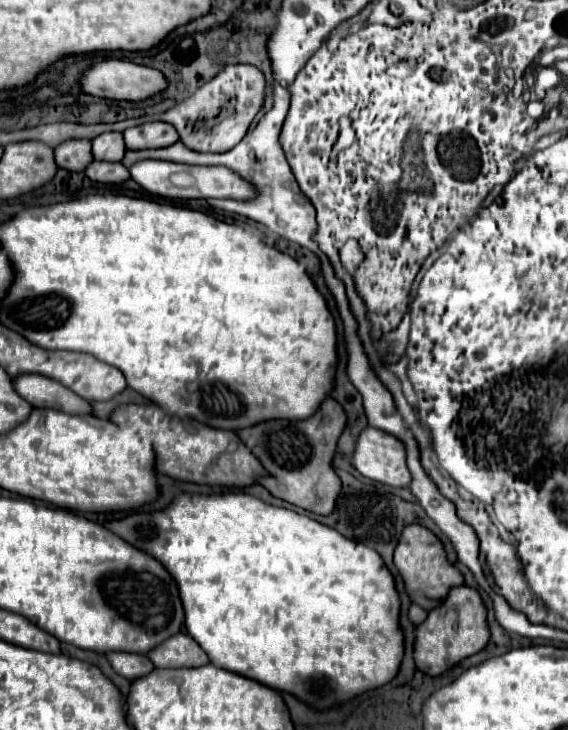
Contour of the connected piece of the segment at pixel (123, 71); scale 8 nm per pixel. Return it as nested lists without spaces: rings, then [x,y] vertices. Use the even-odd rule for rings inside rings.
[[[116,59],[96,63],[82,77],[82,89],[86,93],[104,99],[114,99],[114,101],[144,101],[162,93],[166,87],[168,87],[168,79],[158,69],[142,67],[130,61],[116,61]]]

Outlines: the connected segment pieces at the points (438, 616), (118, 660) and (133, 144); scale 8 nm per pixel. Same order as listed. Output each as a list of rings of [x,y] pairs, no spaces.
[[[472,587],[452,589],[448,599],[438,609],[430,611],[428,619],[416,627],[416,643],[414,643],[416,667],[432,677],[438,677],[446,669],[458,665],[462,659],[480,653],[490,641],[486,613],[488,613],[488,609],[476,589],[472,589]]]
[[[108,653],[108,661],[112,663],[114,671],[124,675],[126,679],[140,679],[154,671],[152,661],[146,655],[136,653]]]
[[[144,123],[124,131],[128,149],[160,149],[178,141],[178,131],[168,123]]]

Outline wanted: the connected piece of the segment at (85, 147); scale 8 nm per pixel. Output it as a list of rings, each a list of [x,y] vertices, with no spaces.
[[[72,139],[54,149],[56,163],[58,167],[66,171],[84,171],[92,161],[92,151],[90,151],[90,141],[88,139]]]

